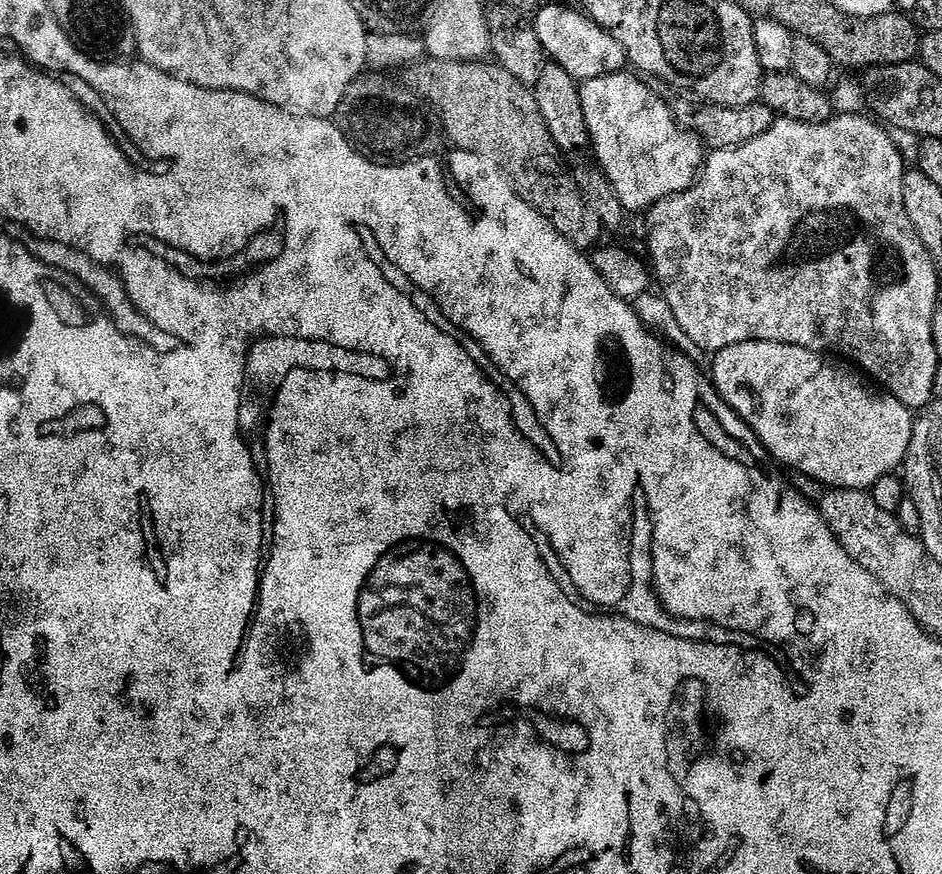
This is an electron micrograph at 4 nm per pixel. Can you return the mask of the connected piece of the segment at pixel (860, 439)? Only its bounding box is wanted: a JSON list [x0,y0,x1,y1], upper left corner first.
[711,340,914,490]

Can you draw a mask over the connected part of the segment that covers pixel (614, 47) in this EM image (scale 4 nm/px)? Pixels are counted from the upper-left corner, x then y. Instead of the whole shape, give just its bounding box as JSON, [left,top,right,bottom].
[532,4,628,82]

